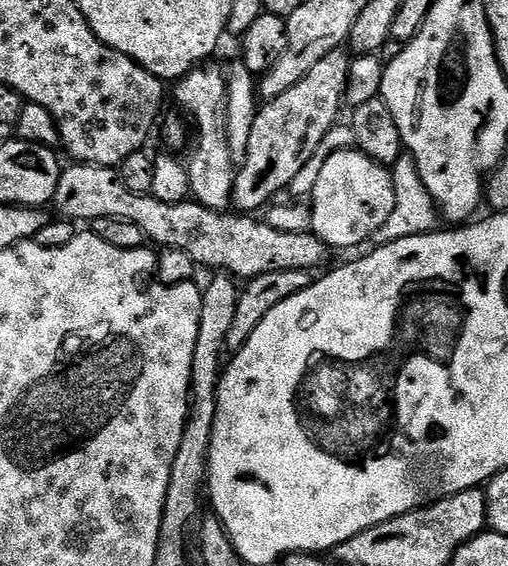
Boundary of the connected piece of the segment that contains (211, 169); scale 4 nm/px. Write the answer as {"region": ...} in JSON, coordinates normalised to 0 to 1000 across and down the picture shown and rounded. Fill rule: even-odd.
{"region":[[[398,111],[374,129],[364,131],[346,145],[348,186],[358,201],[372,200],[370,212],[380,212],[388,258],[380,272],[368,277],[372,300],[372,339],[378,353],[390,355],[400,366],[443,373],[453,367],[459,353],[459,316],[463,311],[463,283],[451,265],[445,242],[445,124],[421,111]],[[388,226],[388,235],[386,228]]]}

